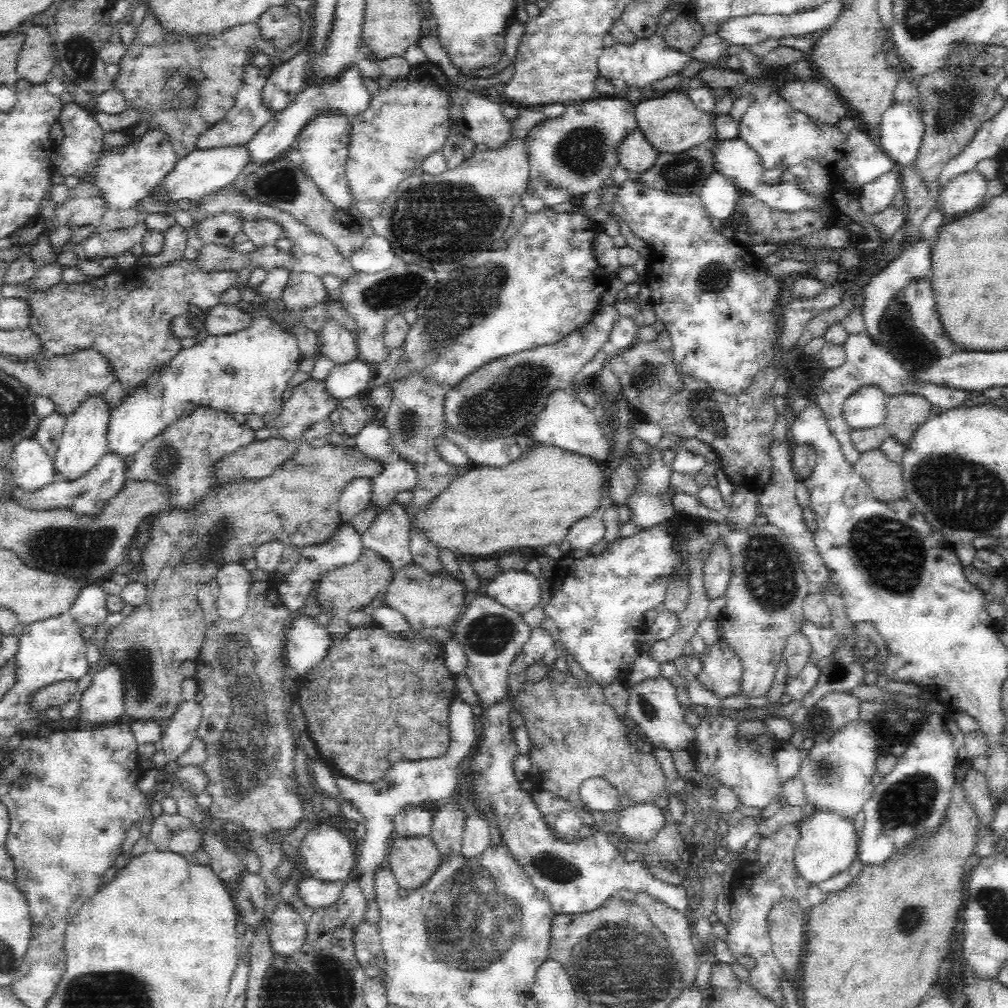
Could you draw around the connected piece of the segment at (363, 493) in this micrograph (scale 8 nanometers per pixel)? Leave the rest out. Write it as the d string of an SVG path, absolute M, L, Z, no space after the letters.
M367 477L355 478L346 484L337 500L341 521L349 524L354 516L358 516L367 507L370 494L372 494L372 481Z

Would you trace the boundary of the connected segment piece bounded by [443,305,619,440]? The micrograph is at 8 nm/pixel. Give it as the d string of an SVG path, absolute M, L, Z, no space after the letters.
M604 305L592 318L593 321L569 332L553 344L486 364L468 380L458 384L457 388L446 393L443 417L447 428L472 440L494 440L520 434L538 420L549 392L555 388L567 390L567 384L603 348L618 315L614 306Z

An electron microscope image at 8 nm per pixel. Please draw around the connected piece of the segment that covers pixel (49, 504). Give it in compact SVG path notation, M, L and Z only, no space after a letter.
M106 453L97 462L96 466L82 476L80 480L74 482L63 482L56 480L46 486L46 489L33 493L32 495L22 495L18 491L14 491L12 497L24 507L33 509L42 509L45 511L65 510L70 514L81 516L81 518L89 518L90 520L98 520L104 516L104 512L110 508L112 500L116 499L124 490L128 482L128 467L126 466L126 458L116 456L115 454Z

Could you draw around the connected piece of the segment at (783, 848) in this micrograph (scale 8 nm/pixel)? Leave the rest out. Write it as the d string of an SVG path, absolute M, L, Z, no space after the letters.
M788 824L780 828L774 835L763 837L757 850L756 860L741 861L730 885L729 903L731 923L728 926L727 944L734 958L746 956L754 960L752 968L745 968L736 961L731 969L734 975L748 986L755 988L760 994L782 1007L781 981L782 969L774 951L770 950L769 924L767 916L772 903L780 897L794 897L807 910L805 896L809 884L795 870L793 850L799 840L801 824Z

